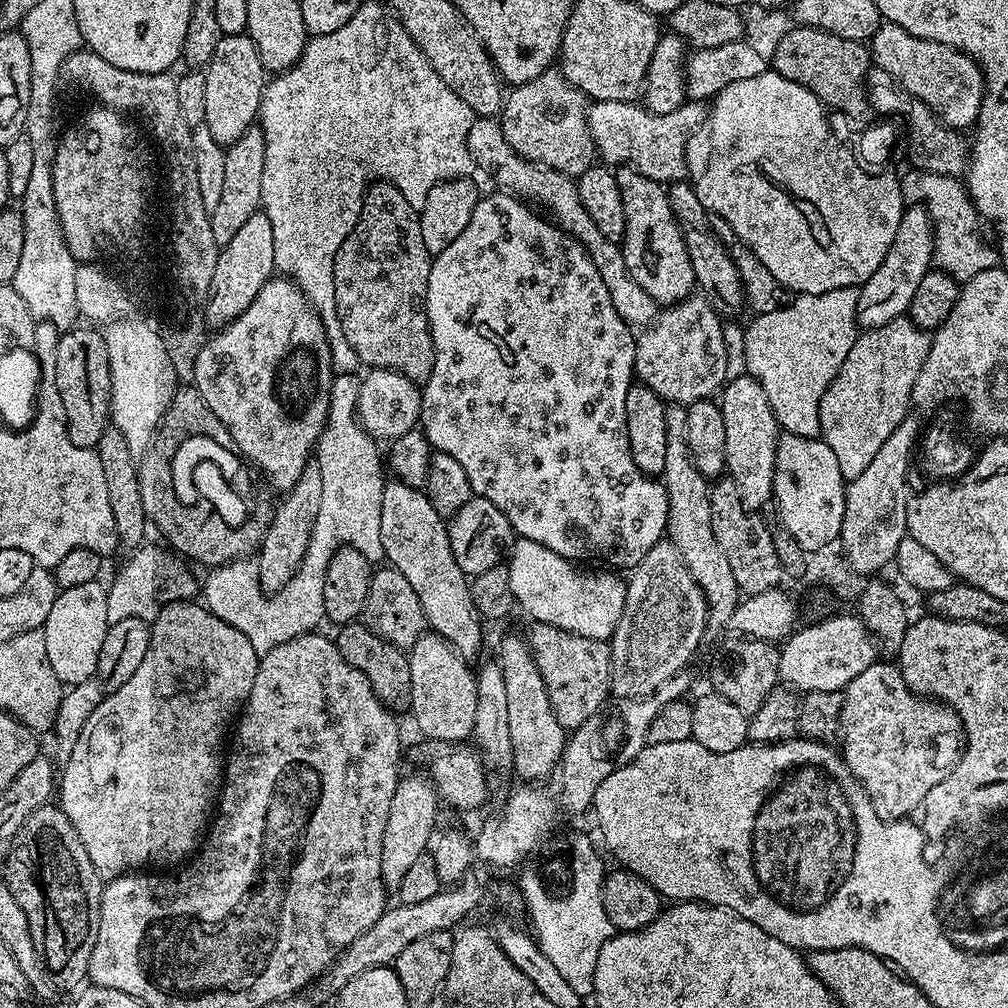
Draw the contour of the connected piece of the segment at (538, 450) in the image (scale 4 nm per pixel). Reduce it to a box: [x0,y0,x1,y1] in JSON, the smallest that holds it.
[419,190,668,570]

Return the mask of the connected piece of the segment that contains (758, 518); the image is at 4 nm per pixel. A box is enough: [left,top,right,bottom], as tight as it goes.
[708,478,785,596]

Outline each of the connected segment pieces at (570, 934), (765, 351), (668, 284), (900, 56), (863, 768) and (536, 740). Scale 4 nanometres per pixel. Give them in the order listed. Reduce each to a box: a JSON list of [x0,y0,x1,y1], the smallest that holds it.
[[518,836,614,998],[744,288,860,438],[616,166,696,306],[870,22,984,130],[838,662,962,820],[498,635,566,781]]

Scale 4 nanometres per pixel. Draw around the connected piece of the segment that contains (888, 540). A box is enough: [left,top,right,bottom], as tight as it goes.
[839,414,922,574]

